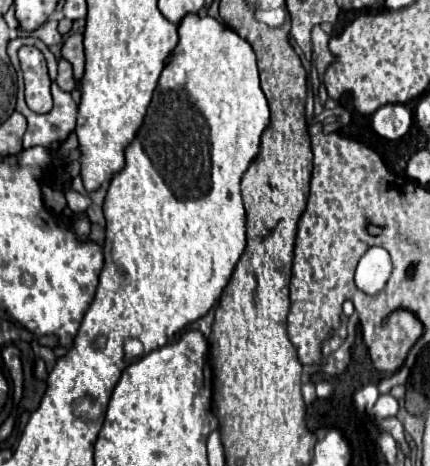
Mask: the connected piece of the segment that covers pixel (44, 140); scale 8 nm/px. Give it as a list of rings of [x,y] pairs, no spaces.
[[[53,82],[51,92],[53,92],[55,106],[49,114],[35,114],[33,110],[29,110],[23,96],[19,96],[17,100],[17,112],[21,112],[29,122],[27,132],[23,136],[25,148],[43,146],[49,150],[57,150],[75,130],[77,104],[73,102],[71,94],[63,92],[55,82]]]

